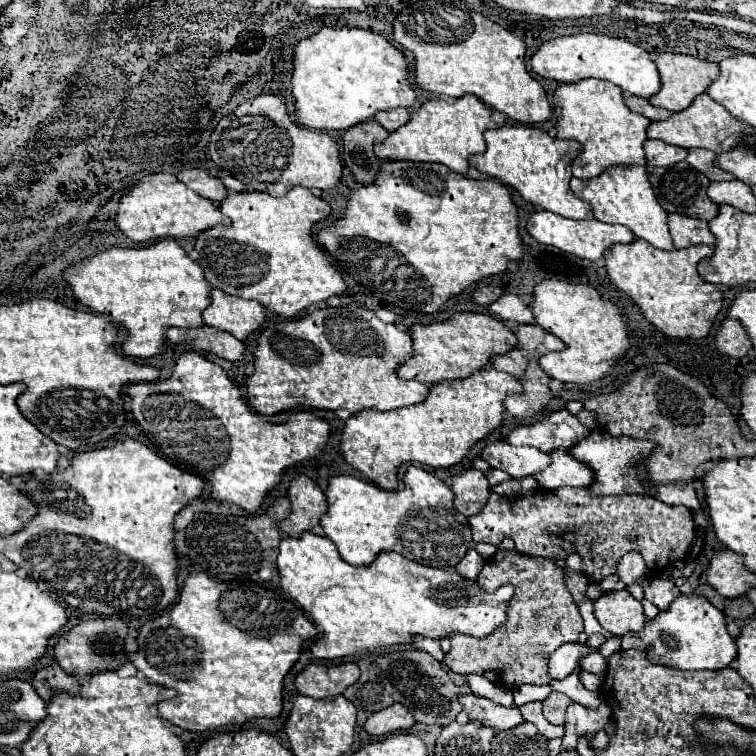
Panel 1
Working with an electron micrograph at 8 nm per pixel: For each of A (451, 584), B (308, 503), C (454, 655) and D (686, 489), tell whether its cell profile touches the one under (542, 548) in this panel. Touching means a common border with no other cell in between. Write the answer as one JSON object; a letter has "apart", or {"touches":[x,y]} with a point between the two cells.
{"A":"apart","B":"apart","C":{"touches":[543,557]},"D":{"touches":[672,504]}}

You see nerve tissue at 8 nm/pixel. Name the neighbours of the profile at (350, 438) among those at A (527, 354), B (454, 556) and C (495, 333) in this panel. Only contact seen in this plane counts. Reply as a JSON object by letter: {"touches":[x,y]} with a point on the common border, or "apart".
{"A":{"touches":[515,379]},"B":{"touches":[382,487]},"C":{"touches":[460,378]}}

